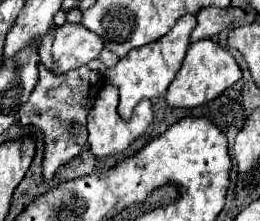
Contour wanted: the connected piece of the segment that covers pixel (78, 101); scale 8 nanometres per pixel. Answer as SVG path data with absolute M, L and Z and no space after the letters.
M39 64L39 82L23 108L19 110L21 126L35 126L45 136L45 158L43 158L43 176L51 180L55 172L75 158L87 142L87 114L99 88L103 86L103 76L89 66L81 66L63 76L51 74L43 64Z

